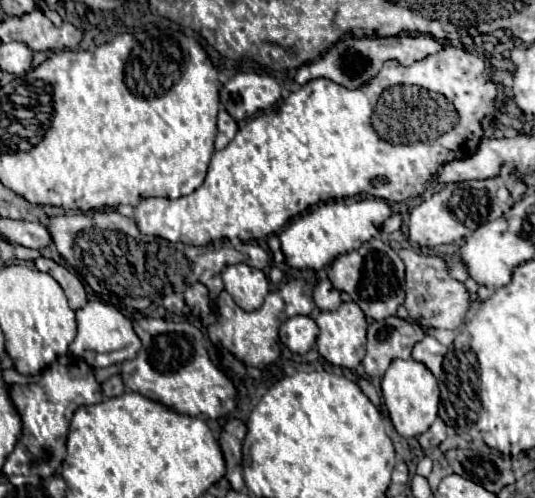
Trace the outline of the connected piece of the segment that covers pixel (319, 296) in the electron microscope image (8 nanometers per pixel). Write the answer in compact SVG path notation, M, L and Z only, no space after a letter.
M322 279L312 287L312 299L314 305L322 311L334 311L342 303L340 293L332 287L332 283L328 283L328 279Z

